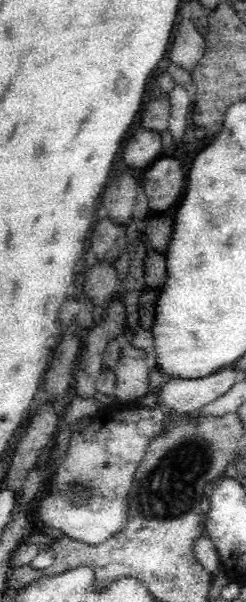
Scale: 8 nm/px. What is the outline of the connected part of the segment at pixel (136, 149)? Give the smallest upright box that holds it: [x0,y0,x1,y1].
[124,125,162,169]

